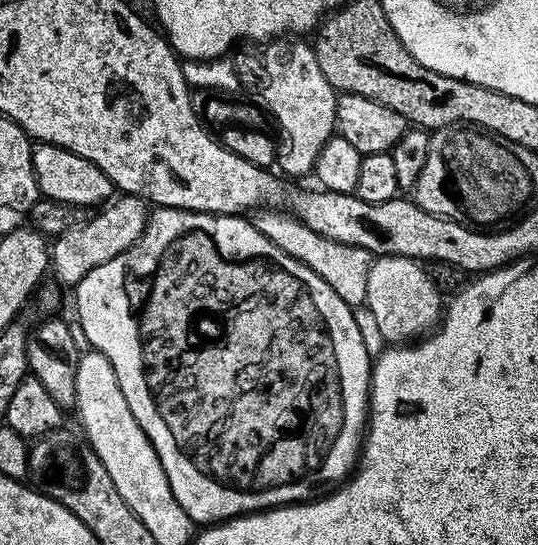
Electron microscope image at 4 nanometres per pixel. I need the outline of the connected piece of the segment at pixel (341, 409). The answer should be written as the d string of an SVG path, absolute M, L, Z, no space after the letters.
M157 207L149 215L146 230L141 234L140 240L129 248L128 251L110 258L102 266L94 266L86 278L82 278L80 284L75 285L76 292L76 316L80 319L80 328L84 331L84 336L88 339L87 347L100 352L114 366L114 374L118 374L118 386L122 386L122 394L126 394L126 406L130 406L130 414L138 418L138 426L150 438L158 458L162 462L162 470L166 470L166 478L170 482L170 490L174 490L174 498L178 498L178 506L186 510L186 514L191 518L193 525L211 526L226 520L235 520L238 516L246 516L249 512L263 512L270 508L282 508L285 504L298 504L317 499L335 489L337 486L345 483L349 479L350 473L355 469L362 451L362 445L366 435L366 425L370 415L370 389L372 387L372 365L370 353L362 342L362 330L358 330L356 313L314 270L310 270L301 260L290 258L270 238L266 238L258 229L252 225L251 219L243 215L235 216L216 216L212 212L187 212L181 208L161 208Z

